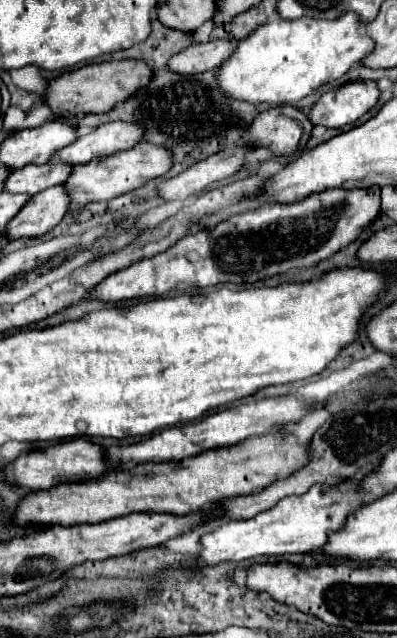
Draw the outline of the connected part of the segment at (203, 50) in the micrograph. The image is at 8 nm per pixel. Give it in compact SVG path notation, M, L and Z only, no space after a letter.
M224 39L208 41L202 45L190 45L168 59L168 69L178 75L196 75L212 71L230 57L234 47L236 47L234 41L224 41Z

